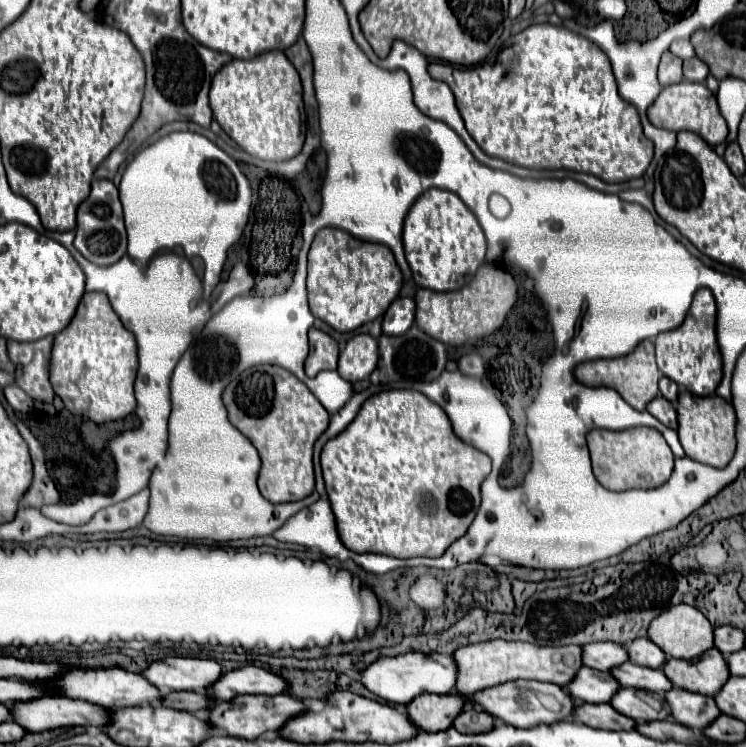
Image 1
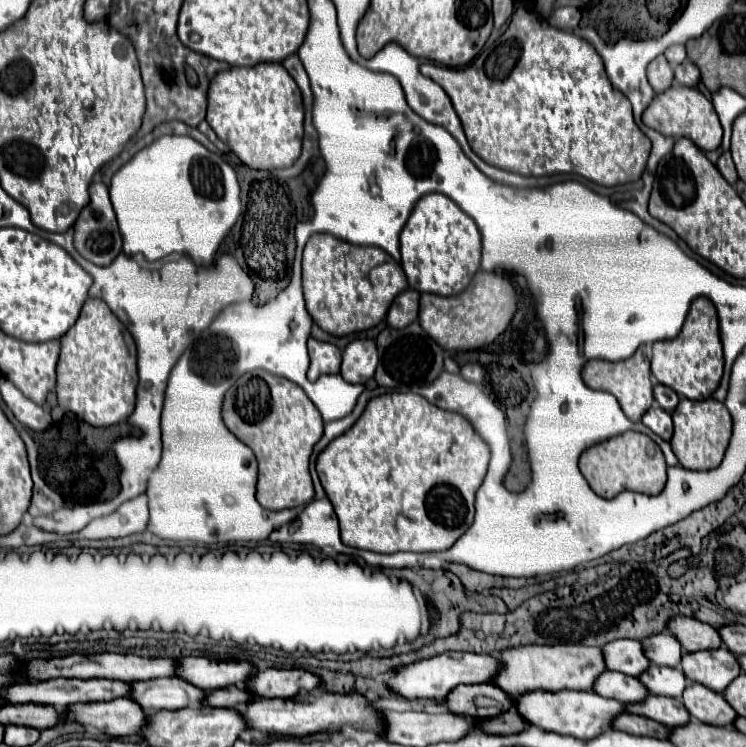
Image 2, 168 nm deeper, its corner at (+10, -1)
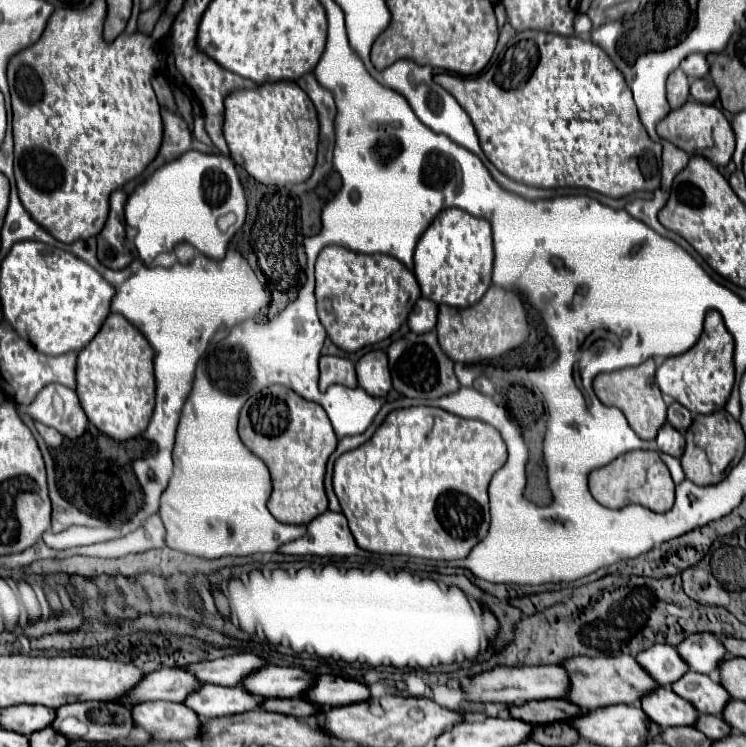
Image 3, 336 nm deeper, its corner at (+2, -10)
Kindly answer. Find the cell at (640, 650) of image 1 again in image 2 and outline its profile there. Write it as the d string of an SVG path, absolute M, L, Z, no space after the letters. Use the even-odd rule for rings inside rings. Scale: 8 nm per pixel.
M662 632L656 634L652 638L644 638L644 650L648 650L648 658L652 658L654 664L658 666L672 666L672 668L680 668L680 660L682 660L682 646L676 640L676 636Z

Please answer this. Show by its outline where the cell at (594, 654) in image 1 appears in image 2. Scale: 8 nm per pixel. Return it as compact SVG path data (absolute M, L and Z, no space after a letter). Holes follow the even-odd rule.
M640 640L610 642L602 650L604 650L604 658L608 662L608 670L616 670L616 672L622 672L628 676L640 676L652 666L650 658L644 654Z

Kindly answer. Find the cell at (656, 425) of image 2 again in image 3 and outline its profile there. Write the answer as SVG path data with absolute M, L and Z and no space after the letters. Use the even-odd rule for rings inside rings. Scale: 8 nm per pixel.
M664 423L658 431L658 437L656 437L656 443L658 443L658 449L662 453L668 453L668 455L674 455L674 457L682 457L682 451L684 451L684 435L674 429L670 423Z

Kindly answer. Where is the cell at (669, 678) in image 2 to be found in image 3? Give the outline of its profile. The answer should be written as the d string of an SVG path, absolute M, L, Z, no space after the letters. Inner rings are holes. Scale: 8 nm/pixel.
M688 671L684 677L672 683L672 691L676 691L676 695L682 699L688 699L688 703L692 703L700 713L708 715L720 715L730 699L720 683L694 671Z

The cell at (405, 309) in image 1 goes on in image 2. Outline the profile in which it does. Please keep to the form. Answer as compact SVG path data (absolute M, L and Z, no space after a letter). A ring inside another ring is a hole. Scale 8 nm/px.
M404 290L396 296L396 302L392 302L388 310L388 324L390 326L408 326L418 318L418 306L420 306L420 292L418 290Z

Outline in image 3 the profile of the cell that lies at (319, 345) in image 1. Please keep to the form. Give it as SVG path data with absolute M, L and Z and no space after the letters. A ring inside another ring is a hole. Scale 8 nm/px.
M324 355L320 359L320 391L326 391L330 385L340 383L346 387L356 387L356 373L350 359Z

